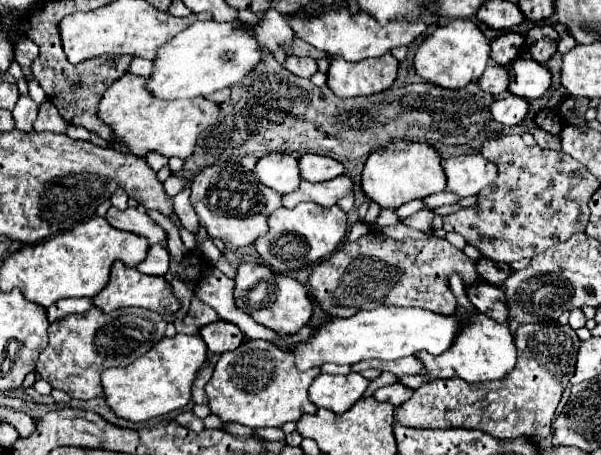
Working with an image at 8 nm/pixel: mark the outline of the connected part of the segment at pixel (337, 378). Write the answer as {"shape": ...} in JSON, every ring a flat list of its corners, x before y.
{"shape":[[351,371,349,375,321,373,309,387,309,399,317,407,325,407,341,415,363,397,369,383,371,381,367,381,361,373,355,371]]}

